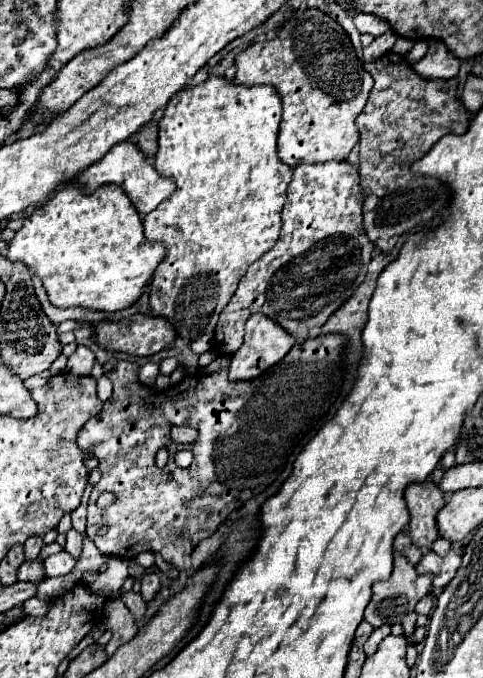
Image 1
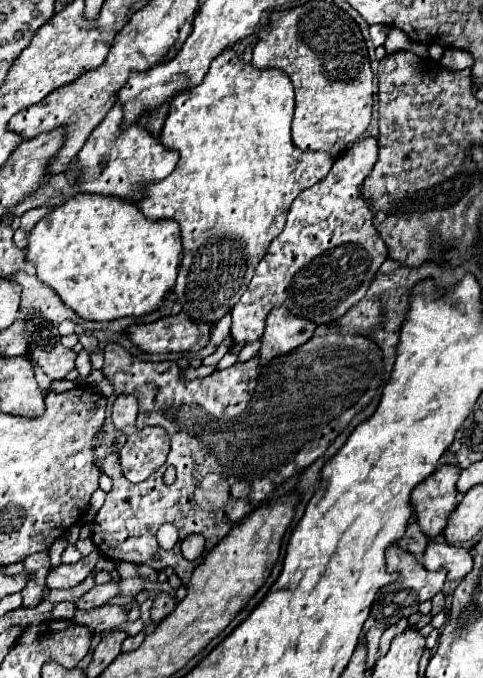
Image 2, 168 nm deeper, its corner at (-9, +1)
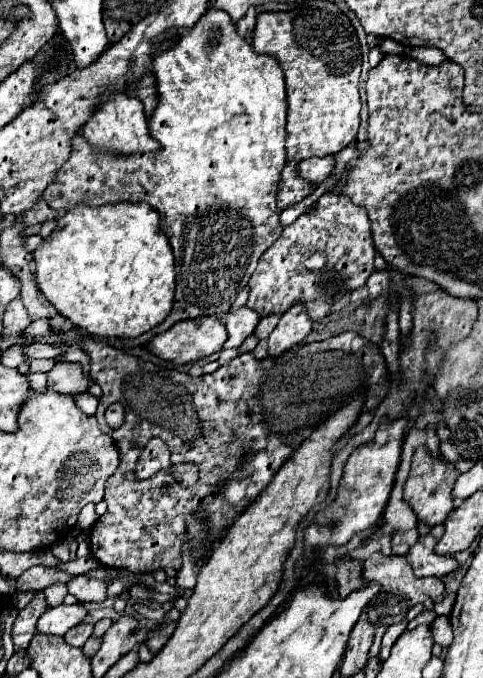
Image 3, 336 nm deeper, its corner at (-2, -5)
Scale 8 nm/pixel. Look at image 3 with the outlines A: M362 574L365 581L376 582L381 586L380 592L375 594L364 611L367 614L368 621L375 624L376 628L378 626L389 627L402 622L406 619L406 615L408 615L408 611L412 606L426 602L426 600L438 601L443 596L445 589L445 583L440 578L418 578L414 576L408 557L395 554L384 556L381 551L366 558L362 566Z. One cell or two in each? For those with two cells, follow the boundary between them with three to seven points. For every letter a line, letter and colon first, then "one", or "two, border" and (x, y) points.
A: one

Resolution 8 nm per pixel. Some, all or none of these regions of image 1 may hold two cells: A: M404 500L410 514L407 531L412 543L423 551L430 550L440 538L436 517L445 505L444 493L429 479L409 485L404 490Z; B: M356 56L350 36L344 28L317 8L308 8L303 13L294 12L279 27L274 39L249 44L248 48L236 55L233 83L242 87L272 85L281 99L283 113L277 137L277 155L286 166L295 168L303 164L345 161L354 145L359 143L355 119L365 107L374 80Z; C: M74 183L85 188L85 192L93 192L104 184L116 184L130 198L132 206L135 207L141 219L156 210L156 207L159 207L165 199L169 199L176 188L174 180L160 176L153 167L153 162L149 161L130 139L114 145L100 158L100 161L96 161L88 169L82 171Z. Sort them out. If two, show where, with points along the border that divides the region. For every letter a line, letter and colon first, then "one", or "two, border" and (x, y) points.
A: one
B: one
C: one

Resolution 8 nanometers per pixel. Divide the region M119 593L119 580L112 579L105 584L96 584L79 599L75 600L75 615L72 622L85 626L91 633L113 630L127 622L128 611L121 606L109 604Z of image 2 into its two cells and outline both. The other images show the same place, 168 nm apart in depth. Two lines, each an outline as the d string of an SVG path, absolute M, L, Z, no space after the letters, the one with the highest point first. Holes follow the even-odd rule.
M112 579L105 584L96 584L89 589L85 594L81 595L79 599L75 600L75 608L78 610L93 610L105 604L109 600L113 600L119 593L119 580Z
M105 604L93 610L75 610L72 622L85 626L91 633L101 633L113 630L119 624L127 622L128 611L121 606Z

